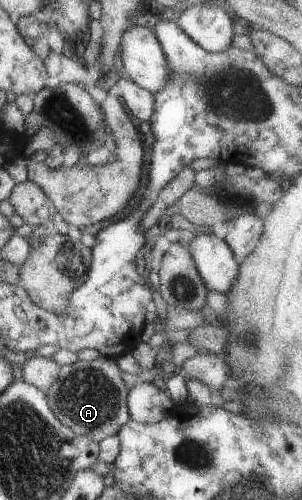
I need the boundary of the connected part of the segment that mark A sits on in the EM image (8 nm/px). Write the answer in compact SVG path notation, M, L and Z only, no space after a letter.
M102 354L94 361L77 360L72 365L62 365L56 379L44 392L48 407L56 419L76 435L86 435L89 439L100 442L103 438L116 434L130 420L126 385L120 374L115 361L108 354Z

